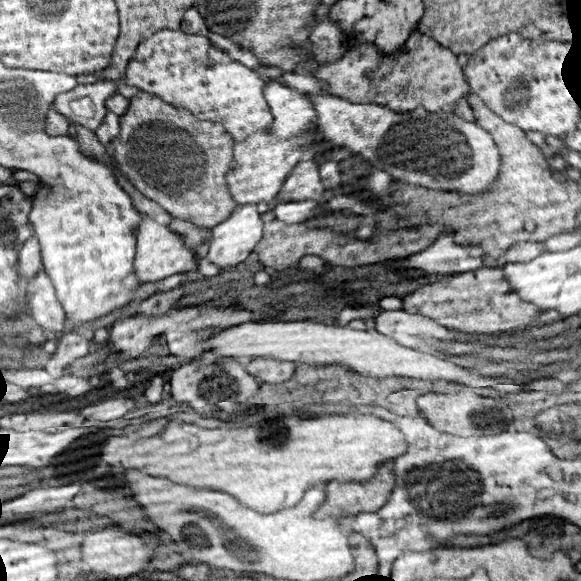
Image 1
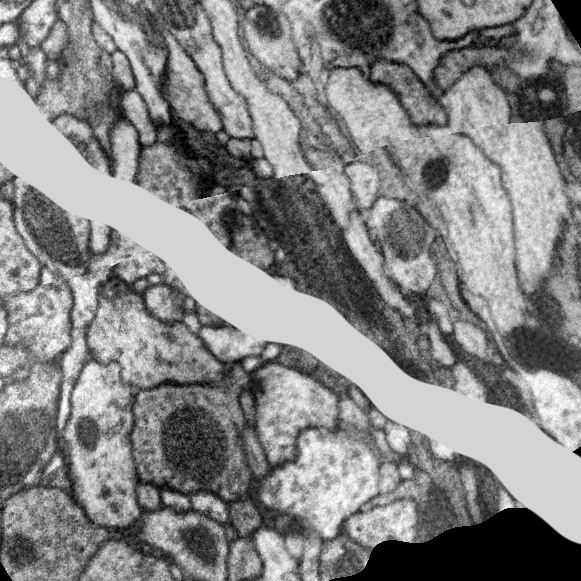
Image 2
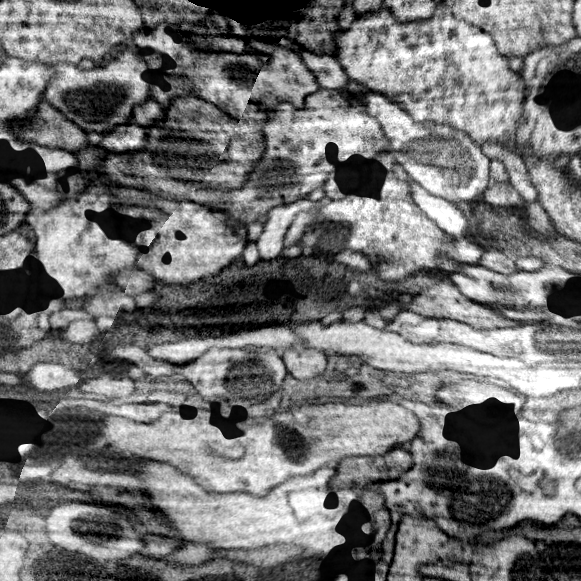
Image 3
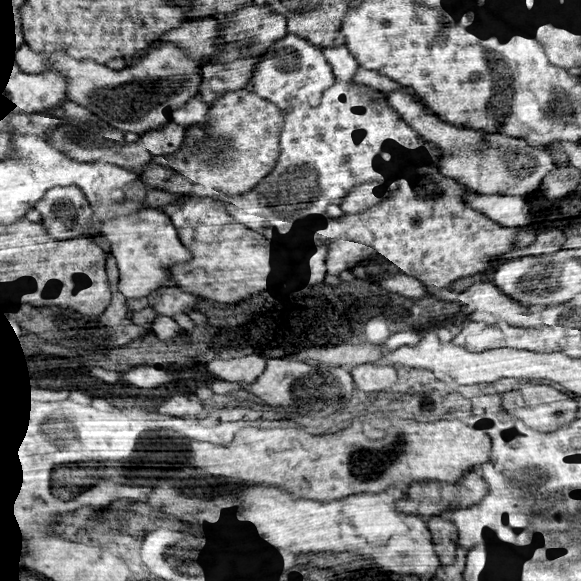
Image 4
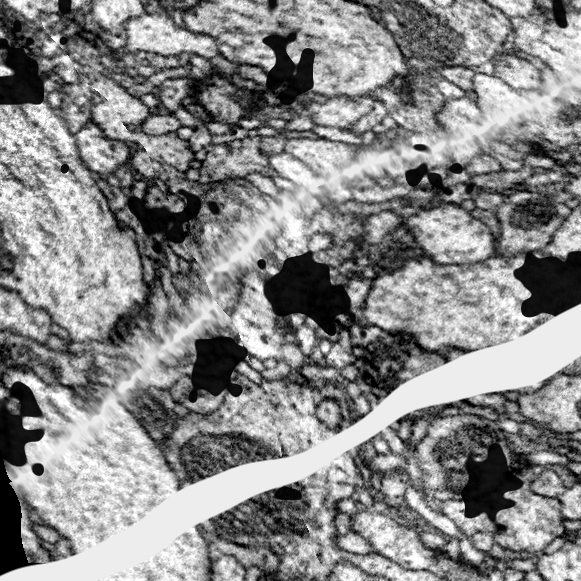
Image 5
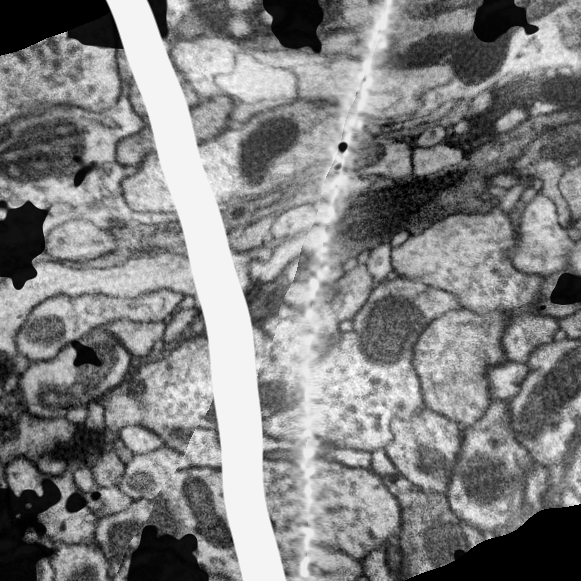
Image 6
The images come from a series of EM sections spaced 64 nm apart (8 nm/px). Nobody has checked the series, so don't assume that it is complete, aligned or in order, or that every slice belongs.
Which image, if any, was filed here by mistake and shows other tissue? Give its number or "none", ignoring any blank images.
5

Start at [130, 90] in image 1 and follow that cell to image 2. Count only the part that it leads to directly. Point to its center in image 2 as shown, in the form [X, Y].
[148, 496]

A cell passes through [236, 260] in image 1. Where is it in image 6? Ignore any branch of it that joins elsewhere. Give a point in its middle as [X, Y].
[378, 263]

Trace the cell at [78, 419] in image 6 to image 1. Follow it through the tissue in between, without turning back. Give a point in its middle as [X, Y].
[560, 243]

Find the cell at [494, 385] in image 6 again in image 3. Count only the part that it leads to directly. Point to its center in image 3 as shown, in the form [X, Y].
[153, 113]

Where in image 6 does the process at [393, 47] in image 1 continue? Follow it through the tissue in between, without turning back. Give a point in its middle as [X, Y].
[326, 568]

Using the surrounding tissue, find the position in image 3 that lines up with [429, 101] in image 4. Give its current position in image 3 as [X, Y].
[401, 103]

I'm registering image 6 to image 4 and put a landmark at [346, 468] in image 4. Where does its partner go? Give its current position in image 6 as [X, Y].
[301, 128]

